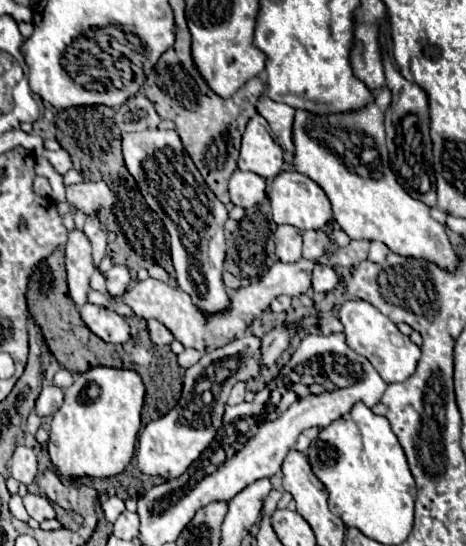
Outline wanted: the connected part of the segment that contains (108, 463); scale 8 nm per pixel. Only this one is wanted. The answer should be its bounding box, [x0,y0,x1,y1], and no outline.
[48,366,144,480]

